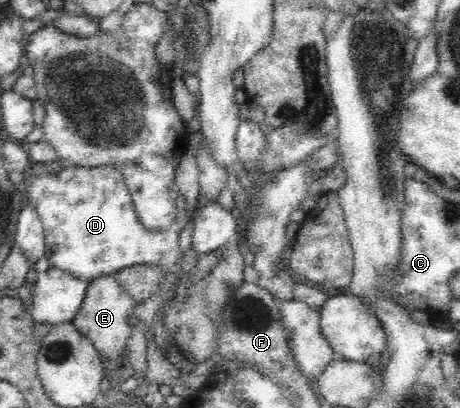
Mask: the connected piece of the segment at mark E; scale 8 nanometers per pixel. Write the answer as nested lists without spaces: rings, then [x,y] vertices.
[[[106,274],[89,282],[82,308],[72,323],[76,330],[94,345],[109,367],[120,363],[120,359],[126,355],[127,342],[134,326],[132,316],[138,304],[125,290],[122,290],[113,274]]]

